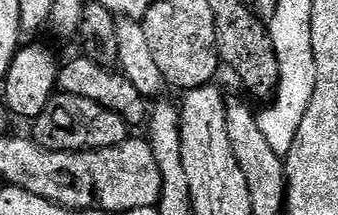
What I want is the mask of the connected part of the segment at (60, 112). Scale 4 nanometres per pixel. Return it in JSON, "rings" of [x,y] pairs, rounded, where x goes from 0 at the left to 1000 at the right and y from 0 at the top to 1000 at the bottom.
{"rings":[[[175,428],[151,451],[130,516],[98,558],[98,656],[139,698],[293,698],[340,684],[382,633],[382,591],[340,521],[322,521],[251,447]]]}

